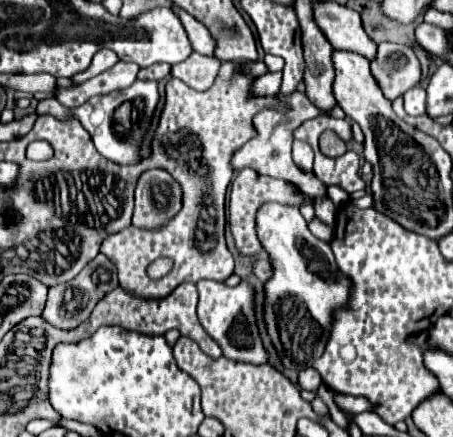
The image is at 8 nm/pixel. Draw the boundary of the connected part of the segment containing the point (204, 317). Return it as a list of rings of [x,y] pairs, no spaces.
[[[202,280],[198,286],[198,318],[200,324],[206,328],[206,332],[218,342],[222,348],[222,354],[230,360],[238,362],[250,362],[250,364],[264,364],[268,362],[270,354],[262,344],[258,320],[256,320],[256,308],[254,308],[254,286],[242,280],[238,286],[230,288],[222,282],[214,280]]]

